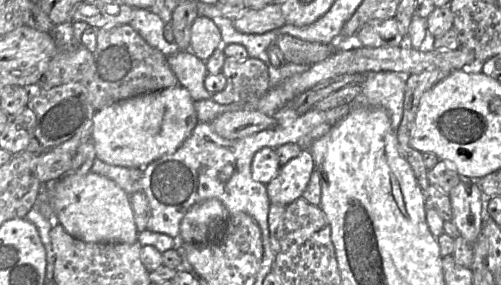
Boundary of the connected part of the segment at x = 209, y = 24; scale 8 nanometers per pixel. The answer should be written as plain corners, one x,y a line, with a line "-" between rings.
198,16
191,29
190,50
202,61
208,60
219,48
222,48
221,32
209,18

